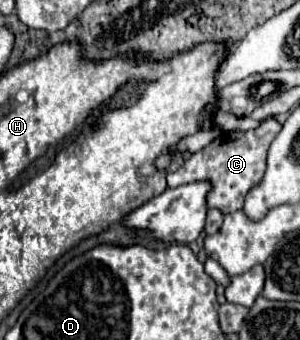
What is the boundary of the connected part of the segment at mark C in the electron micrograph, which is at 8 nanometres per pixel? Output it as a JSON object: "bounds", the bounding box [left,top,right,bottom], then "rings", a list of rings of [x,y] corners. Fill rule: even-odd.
{"bounds":[167,118,281,214],"rings":[[[269,118],[259,124],[255,130],[247,132],[227,132],[213,140],[207,148],[195,152],[181,168],[167,174],[167,184],[171,188],[181,184],[191,184],[199,180],[211,182],[211,192],[207,194],[207,208],[217,208],[223,214],[235,212],[243,208],[243,200],[259,180],[263,180],[263,172],[267,168],[267,148],[271,140],[279,134],[281,124],[275,118]]]}

